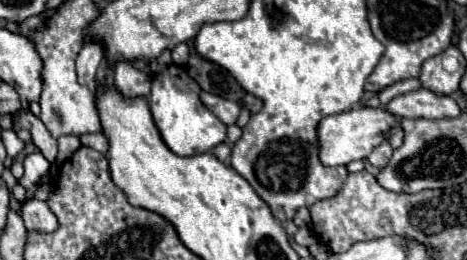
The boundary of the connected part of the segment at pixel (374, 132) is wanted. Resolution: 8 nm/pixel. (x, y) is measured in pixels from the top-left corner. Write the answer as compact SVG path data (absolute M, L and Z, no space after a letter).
M361 107L337 115L329 115L321 119L317 125L317 135L321 139L321 151L319 159L325 163L325 167L337 167L337 165L347 165L349 161L355 159L365 159L373 147L377 147L383 139L389 137L389 129L397 125L397 119L387 113L385 109L371 109L371 107Z

